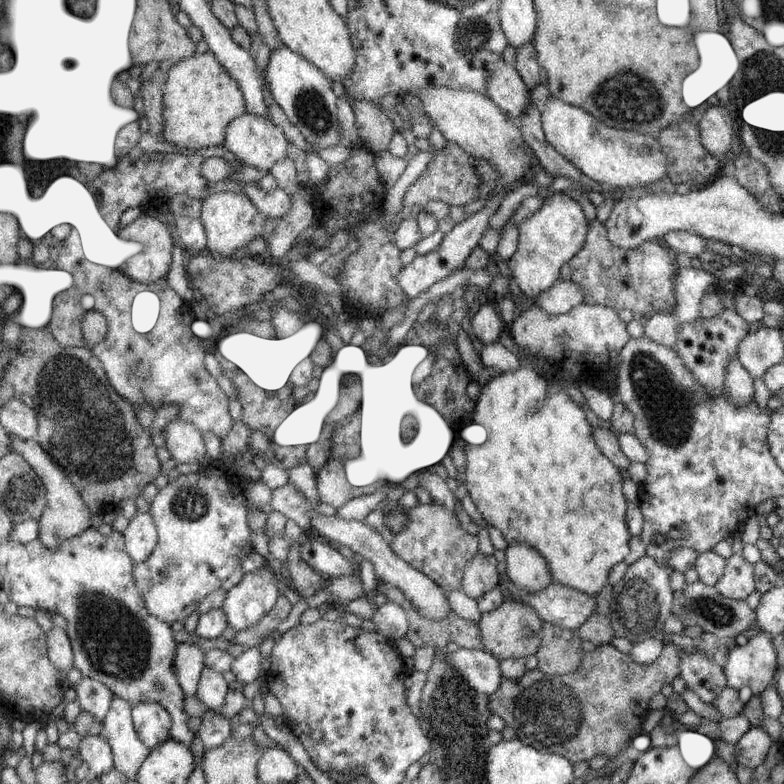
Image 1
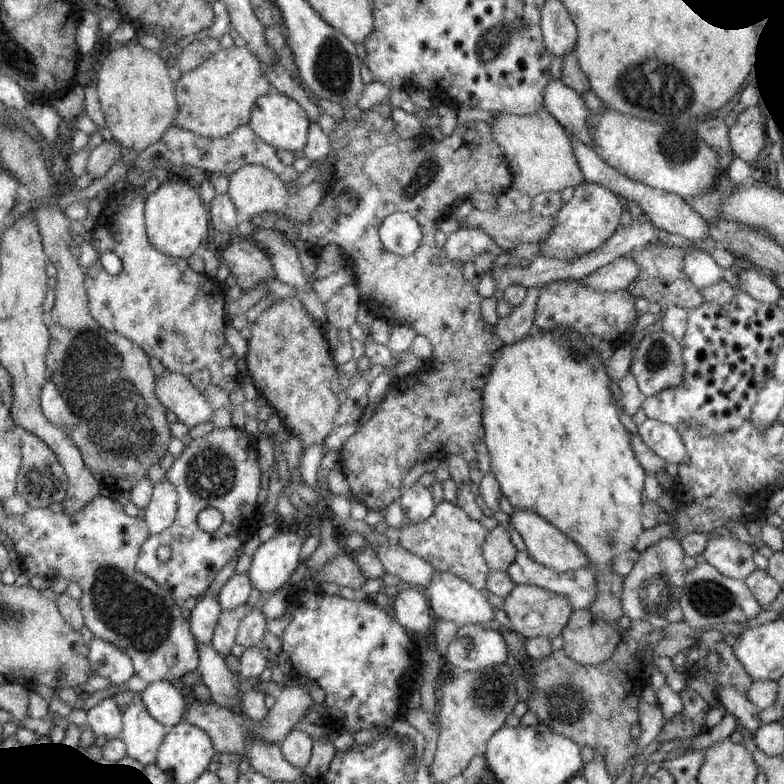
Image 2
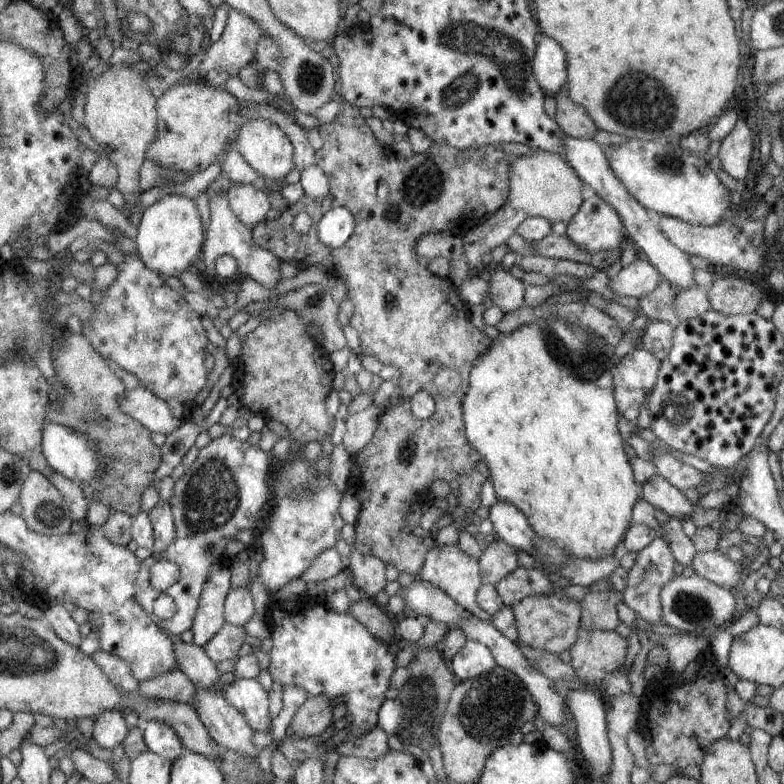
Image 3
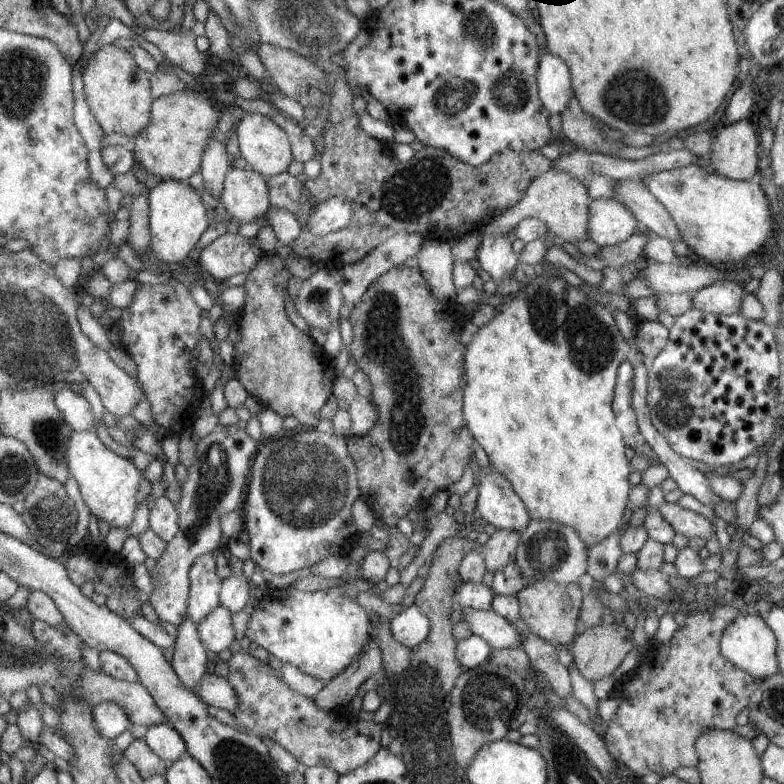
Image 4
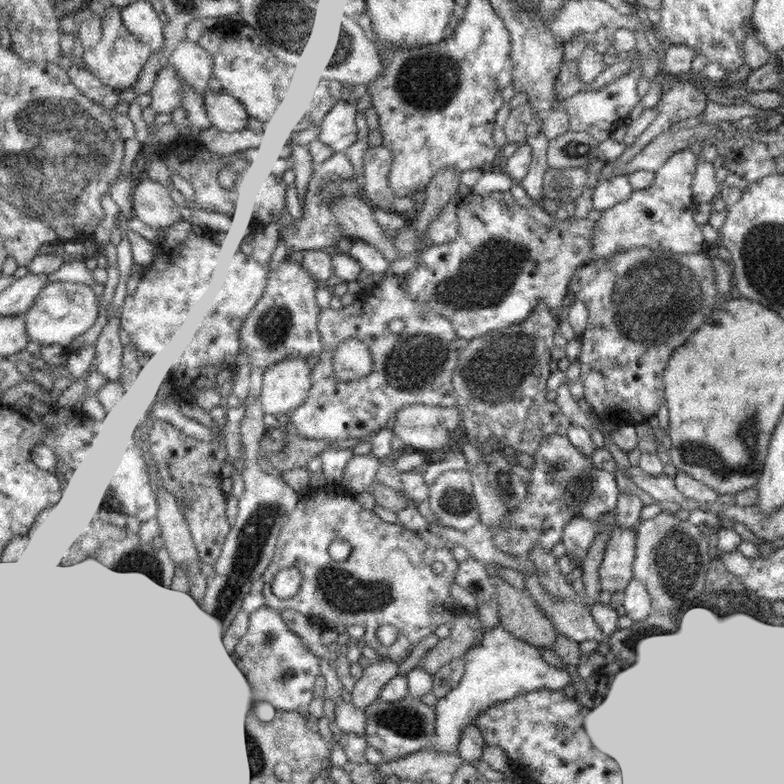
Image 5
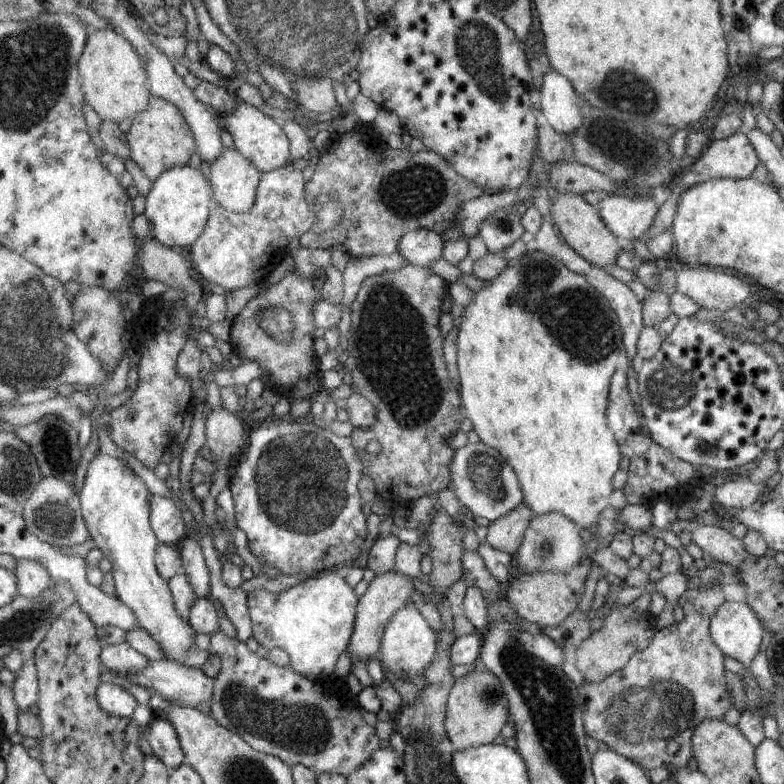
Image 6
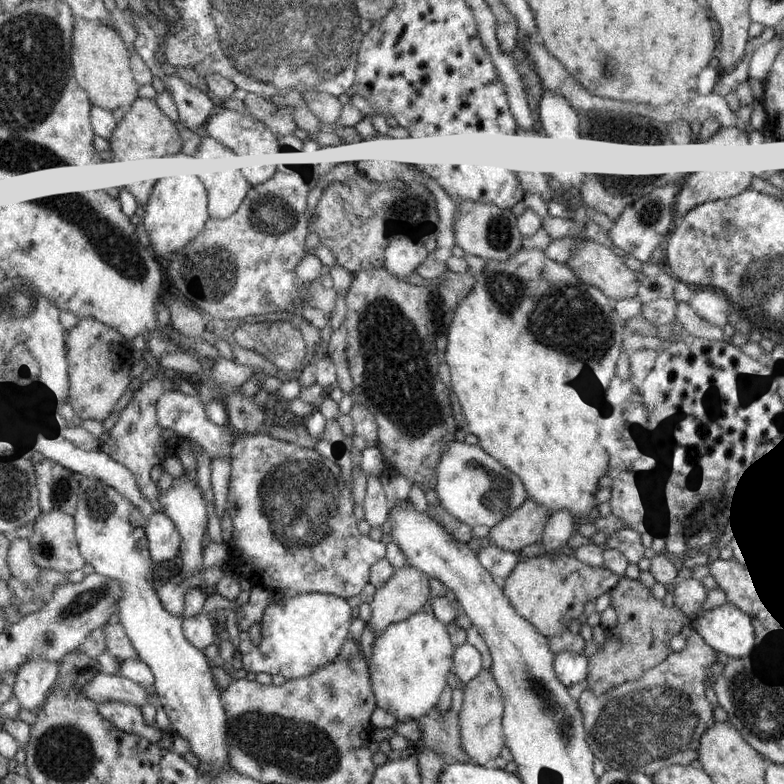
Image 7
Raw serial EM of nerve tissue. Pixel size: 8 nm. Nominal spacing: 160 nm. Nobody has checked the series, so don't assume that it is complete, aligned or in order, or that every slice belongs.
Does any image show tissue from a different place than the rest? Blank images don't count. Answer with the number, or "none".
5

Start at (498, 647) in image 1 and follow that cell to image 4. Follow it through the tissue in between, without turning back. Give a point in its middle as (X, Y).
(550, 610)

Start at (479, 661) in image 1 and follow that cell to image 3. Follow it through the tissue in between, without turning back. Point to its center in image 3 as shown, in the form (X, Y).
(474, 659)

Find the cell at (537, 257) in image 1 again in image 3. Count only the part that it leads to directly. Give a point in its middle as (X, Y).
(595, 229)

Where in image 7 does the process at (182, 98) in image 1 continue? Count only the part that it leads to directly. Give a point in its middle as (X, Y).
(147, 135)

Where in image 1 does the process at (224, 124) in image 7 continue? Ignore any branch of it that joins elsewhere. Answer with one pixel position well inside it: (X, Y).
(258, 142)

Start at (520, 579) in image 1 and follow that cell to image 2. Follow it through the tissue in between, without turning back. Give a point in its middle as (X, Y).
(543, 542)

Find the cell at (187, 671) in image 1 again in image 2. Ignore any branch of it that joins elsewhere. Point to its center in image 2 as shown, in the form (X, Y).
(206, 613)

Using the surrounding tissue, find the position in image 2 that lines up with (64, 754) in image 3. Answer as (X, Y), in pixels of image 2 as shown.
(60, 720)

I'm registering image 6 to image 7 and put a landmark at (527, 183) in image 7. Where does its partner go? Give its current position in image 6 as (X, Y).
(531, 163)

